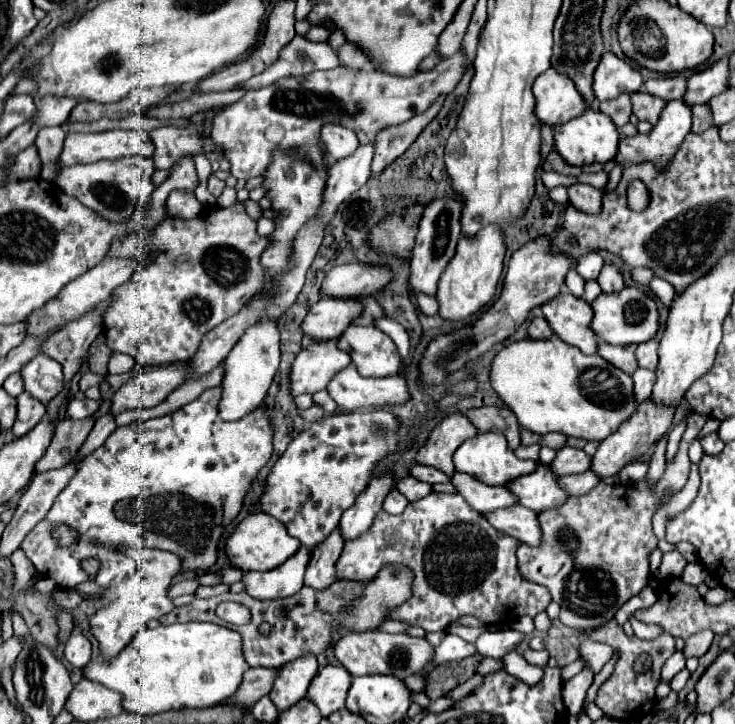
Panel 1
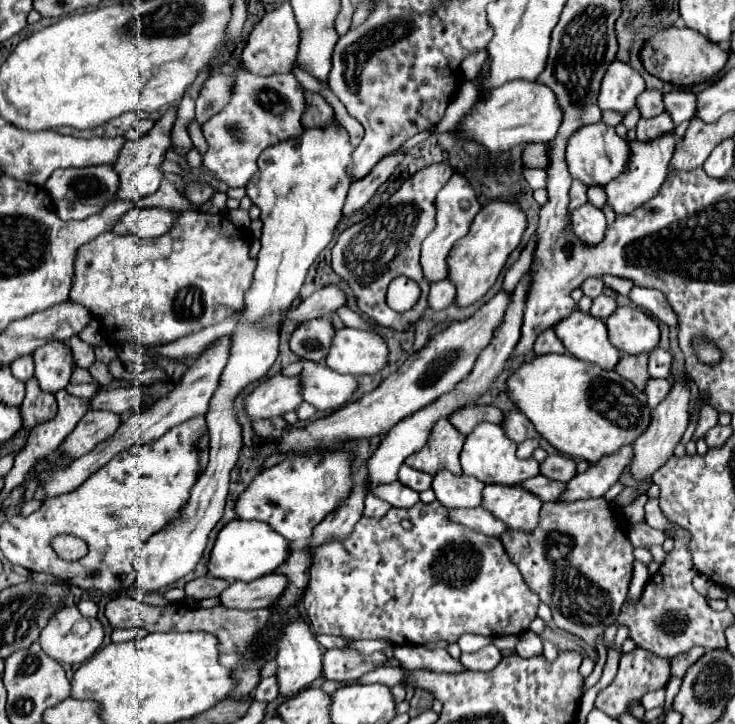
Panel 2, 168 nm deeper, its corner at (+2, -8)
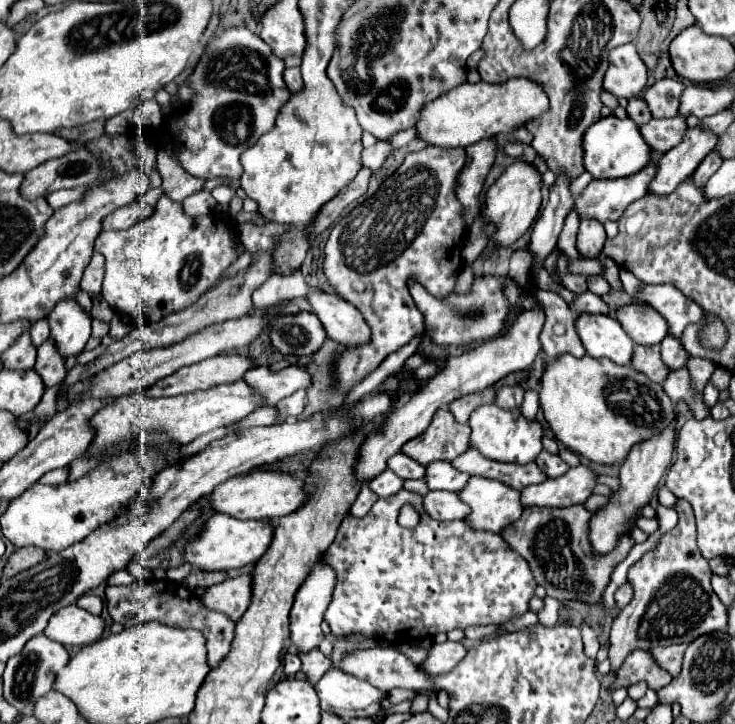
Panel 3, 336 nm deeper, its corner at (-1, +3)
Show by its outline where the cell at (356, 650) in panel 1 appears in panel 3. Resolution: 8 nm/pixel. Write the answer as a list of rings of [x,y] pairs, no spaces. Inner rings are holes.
[[[312,649],[312,653],[300,653],[300,661],[302,661],[302,667],[300,671],[308,677],[308,683],[316,683],[332,665],[330,657],[322,655],[318,649]]]

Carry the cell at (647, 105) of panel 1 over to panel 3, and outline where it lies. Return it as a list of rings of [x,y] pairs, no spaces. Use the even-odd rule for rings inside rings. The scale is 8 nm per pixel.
[[[670,117],[670,119],[648,121],[646,125],[640,127],[640,133],[644,141],[654,149],[654,153],[662,155],[682,141],[686,129],[688,125],[682,117]]]

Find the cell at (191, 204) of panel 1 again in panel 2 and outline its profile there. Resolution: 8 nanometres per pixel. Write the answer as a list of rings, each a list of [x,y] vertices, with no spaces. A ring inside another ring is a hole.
[[[133,208],[113,228],[117,234],[137,234],[141,238],[157,238],[169,232],[177,222],[177,212],[169,208]]]

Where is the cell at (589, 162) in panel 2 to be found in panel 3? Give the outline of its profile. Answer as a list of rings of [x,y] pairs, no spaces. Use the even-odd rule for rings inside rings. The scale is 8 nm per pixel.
[[[614,115],[604,117],[588,127],[584,133],[584,167],[592,173],[596,179],[618,179],[638,173],[650,163],[652,149],[642,139],[638,127],[632,119],[618,119]]]

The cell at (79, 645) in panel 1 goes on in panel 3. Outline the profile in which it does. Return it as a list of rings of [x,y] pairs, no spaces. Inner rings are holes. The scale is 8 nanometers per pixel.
[[[68,605],[50,617],[44,635],[62,645],[88,645],[100,639],[102,631],[102,617],[96,617],[76,605]]]

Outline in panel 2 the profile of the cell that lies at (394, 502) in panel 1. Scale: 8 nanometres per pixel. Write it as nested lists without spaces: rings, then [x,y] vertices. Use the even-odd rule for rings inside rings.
[[[367,494],[363,514],[365,516],[373,516],[373,518],[381,518],[381,516],[385,516],[389,512],[389,508],[391,508],[389,502],[385,502],[385,500],[381,500],[381,498],[373,496],[373,494]]]

